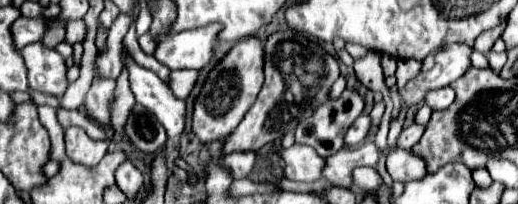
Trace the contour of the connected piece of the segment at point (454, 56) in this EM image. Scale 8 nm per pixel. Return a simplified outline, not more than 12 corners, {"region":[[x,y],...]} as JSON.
{"region":[[452,43],[424,59],[402,103],[416,105],[428,91],[460,79],[472,47]]}

